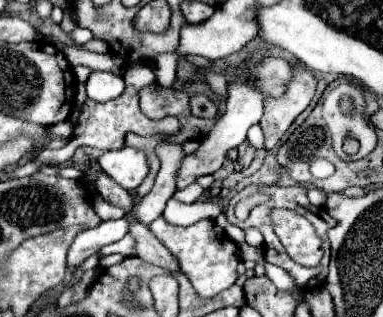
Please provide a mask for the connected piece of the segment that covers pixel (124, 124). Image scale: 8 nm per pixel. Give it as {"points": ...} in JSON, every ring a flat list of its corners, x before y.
{"points":[[129,66,125,70,125,84,127,84,125,92,115,100,93,102,91,98,85,98,85,102,81,106,81,116,75,124,73,138,67,142,67,146,63,146,61,150,39,150,39,154,33,158,33,162,61,166,73,156,73,152,79,146,91,146,91,148,99,148,99,150,121,150,123,142,125,142,125,134,129,134,129,132,135,132,139,136,161,136,161,138,175,136,177,132,181,132,181,124,177,118,147,120,147,116,139,107,139,90,143,86,155,84,155,72,149,66]]}

